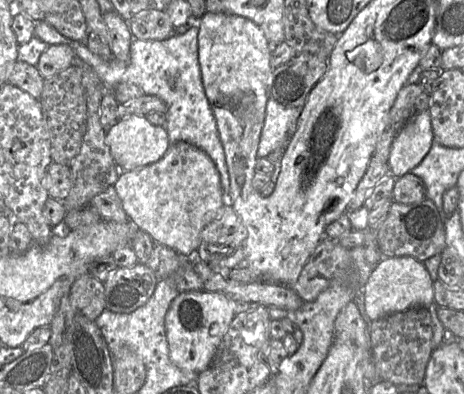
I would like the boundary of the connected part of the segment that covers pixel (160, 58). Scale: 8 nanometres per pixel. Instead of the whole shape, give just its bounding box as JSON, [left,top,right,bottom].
[71,26,230,203]

